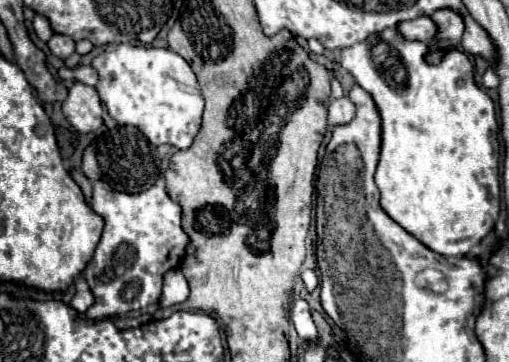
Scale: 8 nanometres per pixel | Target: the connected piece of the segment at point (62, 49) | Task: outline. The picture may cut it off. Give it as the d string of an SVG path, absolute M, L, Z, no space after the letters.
M53 35L53 37L47 41L47 47L49 47L49 51L51 51L57 59L65 61L65 59L75 51L75 41L73 41L71 37L67 37L67 35Z

